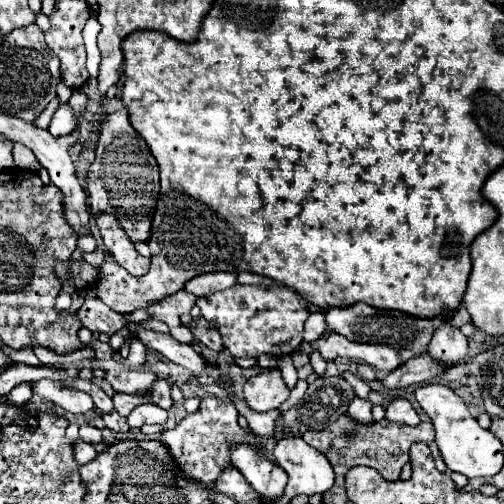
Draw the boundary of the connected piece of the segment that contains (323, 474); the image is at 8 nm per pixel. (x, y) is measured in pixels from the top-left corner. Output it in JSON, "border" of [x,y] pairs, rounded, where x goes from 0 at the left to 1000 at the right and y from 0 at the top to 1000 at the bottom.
{"border":[[[562,869],[546,881],[546,917],[573,940],[565,980],[645,980],[657,972],[665,940],[649,909],[597,869]]]}

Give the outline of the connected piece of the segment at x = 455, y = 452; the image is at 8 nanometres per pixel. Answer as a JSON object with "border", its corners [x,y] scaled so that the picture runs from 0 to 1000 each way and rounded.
{"border":[[[839,762],[823,774],[823,790],[863,845],[863,857],[867,857],[863,877],[891,933],[915,937],[931,948],[982,944],[994,933],[998,889],[990,869],[946,841],[946,833],[931,821],[927,802],[895,770],[879,762]]]}

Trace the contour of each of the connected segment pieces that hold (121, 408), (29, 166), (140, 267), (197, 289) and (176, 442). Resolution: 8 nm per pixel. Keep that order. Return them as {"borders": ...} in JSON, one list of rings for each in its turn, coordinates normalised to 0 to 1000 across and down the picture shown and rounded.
{"borders":[[[[228,782],[224,786],[224,802],[228,802],[228,813],[240,821],[240,825],[252,825],[268,806],[276,806],[280,798],[288,798],[288,790],[276,790],[276,786],[256,786],[256,782]]],[[[30,286],[26,290],[26,317],[30,317],[34,333],[50,333],[50,337],[65,337],[65,341],[81,337],[81,325],[69,313],[69,306],[46,286]]],[[[192,429],[192,448],[204,472],[208,492],[220,500],[220,508],[232,516],[236,528],[244,528],[260,548],[284,548],[296,540],[296,512],[284,512],[264,480],[252,472],[252,464],[240,456],[236,440],[224,429]]],[[[419,540],[419,544],[399,544],[387,548],[367,563],[367,575],[387,583],[387,587],[419,587],[423,579],[450,575],[470,563],[470,544],[466,540]]],[[[407,790],[407,794],[399,794],[399,810],[387,821],[367,825],[343,853],[327,853],[319,865],[319,877],[327,877],[339,889],[347,917],[363,929],[363,937],[371,937],[375,948],[419,964],[431,952],[435,937],[458,921],[454,885],[466,881],[466,873],[490,873],[490,877],[506,881],[506,889],[518,889],[506,861],[482,853],[470,841],[470,825],[474,825],[474,817],[462,798]]]]}

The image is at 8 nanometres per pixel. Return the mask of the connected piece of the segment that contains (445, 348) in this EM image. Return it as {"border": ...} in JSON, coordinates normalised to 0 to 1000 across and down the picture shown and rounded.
{"border":[[[899,623],[875,627],[875,647],[863,655],[859,675],[851,683],[851,702],[875,722],[915,722],[927,714],[927,667],[895,643]]]}

